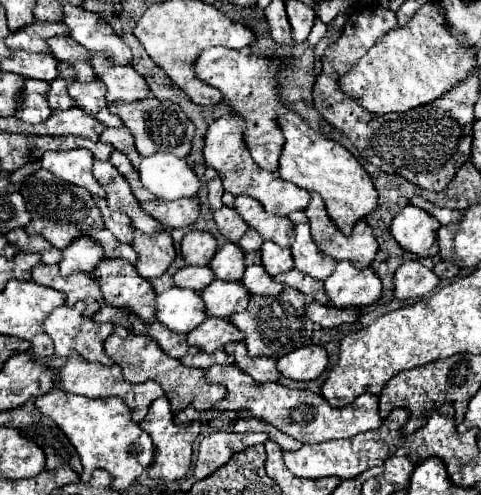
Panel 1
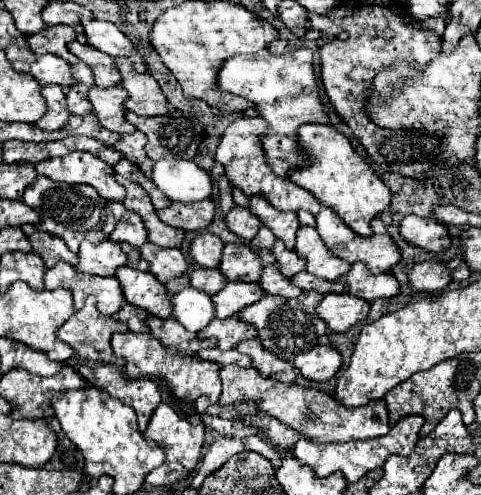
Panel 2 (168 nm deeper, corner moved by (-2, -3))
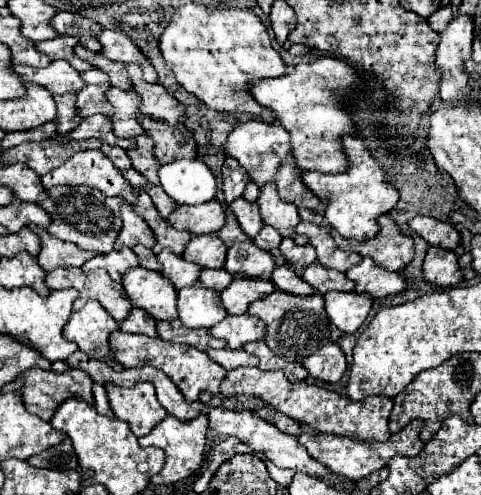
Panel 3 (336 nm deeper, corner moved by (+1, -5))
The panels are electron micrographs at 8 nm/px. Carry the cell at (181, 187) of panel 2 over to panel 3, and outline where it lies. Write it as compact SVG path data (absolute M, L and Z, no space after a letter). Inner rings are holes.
M177 159L161 165L161 187L179 205L199 205L215 199L217 181L199 159Z

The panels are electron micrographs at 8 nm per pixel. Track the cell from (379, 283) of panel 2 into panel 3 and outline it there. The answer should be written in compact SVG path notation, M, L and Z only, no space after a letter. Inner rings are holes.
M365 257L359 265L347 271L347 277L357 283L357 293L369 293L375 297L387 297L393 293L401 293L407 283L401 273L387 271L385 267L373 263L373 259Z

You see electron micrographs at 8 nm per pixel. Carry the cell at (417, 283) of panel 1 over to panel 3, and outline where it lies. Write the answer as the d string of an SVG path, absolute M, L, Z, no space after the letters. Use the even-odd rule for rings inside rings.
M429 247L423 263L423 275L427 283L439 287L455 287L459 281L463 281L463 271L457 263L455 253L441 247ZM455 273L457 273L457 281L455 281Z

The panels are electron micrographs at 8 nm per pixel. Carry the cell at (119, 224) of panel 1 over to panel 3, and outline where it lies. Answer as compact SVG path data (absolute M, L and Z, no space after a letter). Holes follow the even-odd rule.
M123 203L121 205L121 215L123 215L123 227L117 239L117 247L135 247L135 245L145 245L153 249L155 245L155 235L145 223L143 217L133 213L133 205Z

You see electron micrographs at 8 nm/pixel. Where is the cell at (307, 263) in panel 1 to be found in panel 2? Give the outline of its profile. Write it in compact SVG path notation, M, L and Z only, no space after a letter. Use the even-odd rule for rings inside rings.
M300 227L296 233L296 253L306 259L306 271L326 279L326 281L336 281L340 275L344 275L350 267L344 259L338 259L330 255L326 249L324 241L320 239L318 231L314 227Z

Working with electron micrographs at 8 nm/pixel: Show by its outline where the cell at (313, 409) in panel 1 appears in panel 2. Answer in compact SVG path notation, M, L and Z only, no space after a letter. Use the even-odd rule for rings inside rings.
M224 365L220 369L220 379L222 379L222 395L218 401L220 405L232 405L236 401L254 401L260 411L266 411L270 417L278 419L280 423L298 431L302 437L314 443L336 443L336 441L358 441L358 439L364 441L372 437L382 437L390 431L388 411L382 399L362 407L346 409L344 405L336 403L336 399L328 393L306 389L296 383L284 385L280 381L262 377L252 367L240 367L240 365Z

